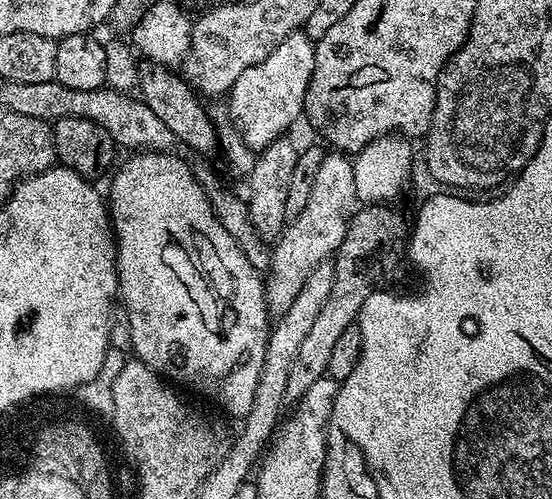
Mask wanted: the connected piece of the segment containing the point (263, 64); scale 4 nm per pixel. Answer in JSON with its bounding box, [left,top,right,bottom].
[228,31,316,153]

